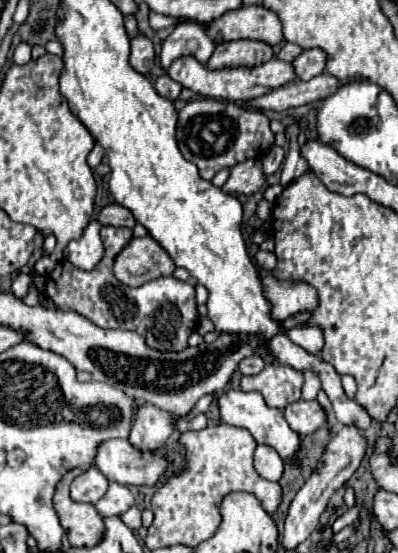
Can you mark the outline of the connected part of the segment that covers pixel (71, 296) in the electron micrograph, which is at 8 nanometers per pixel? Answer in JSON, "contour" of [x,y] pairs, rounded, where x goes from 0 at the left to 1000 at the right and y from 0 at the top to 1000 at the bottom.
{"contour":[[[261,410],[266,461],[231,490],[201,490],[176,472],[151,472],[116,505],[116,533],[146,559],[176,559],[211,570],[221,580],[256,595],[327,595],[367,609],[367,620],[397,635],[457,635],[472,627],[472,609],[492,595],[497,562],[487,541],[487,515],[447,508],[437,501],[407,501],[367,512],[362,519],[312,519],[281,494],[291,461],[332,432],[332,418],[317,410]]]}

